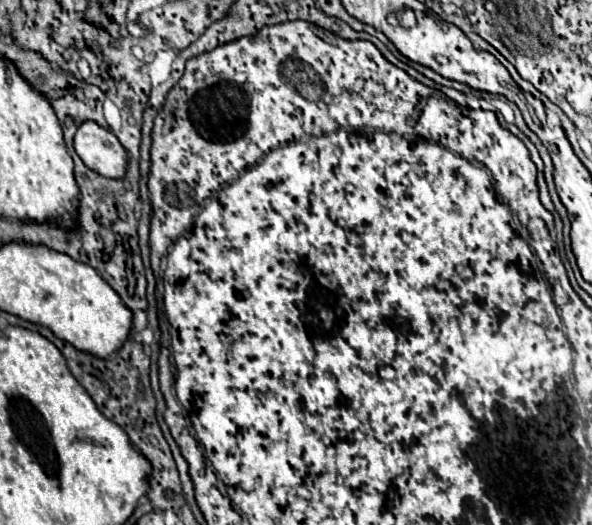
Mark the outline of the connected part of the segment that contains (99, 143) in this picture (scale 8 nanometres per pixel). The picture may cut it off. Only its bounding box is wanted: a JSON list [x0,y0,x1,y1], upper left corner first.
[74,122,128,180]

